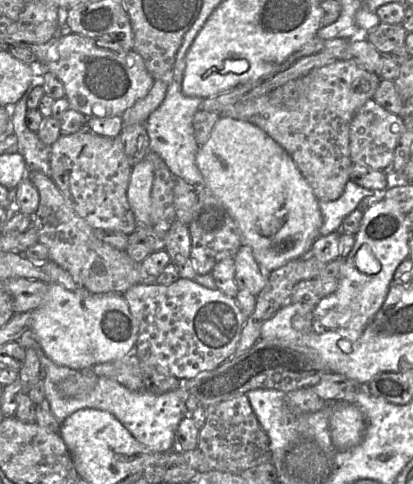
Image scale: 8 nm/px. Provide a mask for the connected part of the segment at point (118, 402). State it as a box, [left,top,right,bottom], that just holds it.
[37,347,188,452]

